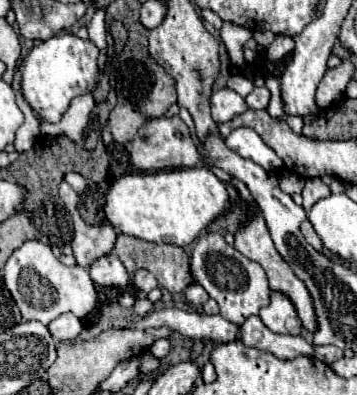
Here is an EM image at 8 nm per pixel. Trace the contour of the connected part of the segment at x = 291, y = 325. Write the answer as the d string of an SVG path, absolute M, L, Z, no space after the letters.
M271 291L271 303L259 311L259 317L273 333L299 335L303 329L293 301L281 291Z

